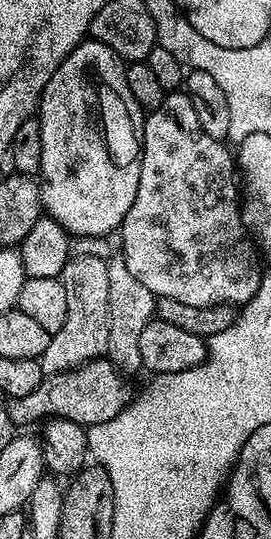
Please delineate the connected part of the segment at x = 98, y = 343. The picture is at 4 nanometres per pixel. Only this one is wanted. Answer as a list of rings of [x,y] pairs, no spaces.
[[[97,256],[70,257],[64,266],[61,281],[65,288],[65,301],[69,303],[69,312],[65,312],[65,324],[49,340],[49,348],[38,358],[44,375],[56,374],[62,370],[72,370],[95,358],[106,355],[109,344],[109,268],[108,259]]]

